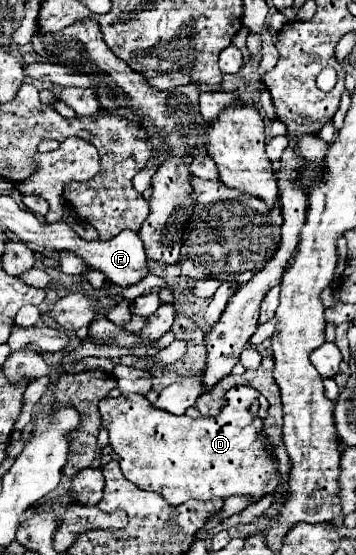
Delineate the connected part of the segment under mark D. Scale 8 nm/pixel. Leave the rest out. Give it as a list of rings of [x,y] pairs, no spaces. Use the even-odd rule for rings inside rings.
[[[238,385],[238,387],[232,387],[226,395],[224,395],[224,407],[220,409],[220,413],[216,417],[198,417],[198,419],[192,419],[188,415],[172,415],[164,409],[158,409],[154,407],[144,395],[120,395],[120,397],[104,397],[98,405],[100,409],[100,415],[102,415],[102,425],[104,429],[108,431],[108,437],[110,437],[110,447],[114,449],[114,453],[120,457],[120,469],[124,473],[124,477],[132,483],[136,483],[136,487],[144,489],[144,491],[154,491],[158,495],[162,495],[166,501],[170,501],[170,505],[182,505],[184,501],[188,499],[214,499],[214,497],[220,497],[220,499],[226,499],[230,495],[252,495],[254,499],[260,499],[264,497],[266,493],[272,493],[278,485],[278,477],[274,475],[276,473],[276,465],[274,465],[274,459],[272,455],[266,451],[266,443],[264,439],[258,435],[260,429],[262,429],[262,419],[258,415],[252,415],[250,413],[250,401],[256,401],[260,397],[260,393],[254,389],[254,387],[248,387],[248,385]]]

